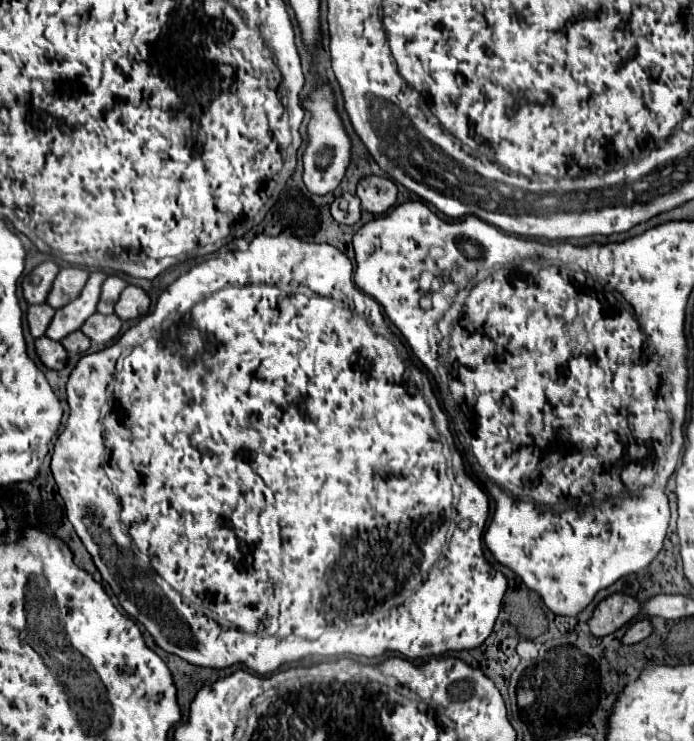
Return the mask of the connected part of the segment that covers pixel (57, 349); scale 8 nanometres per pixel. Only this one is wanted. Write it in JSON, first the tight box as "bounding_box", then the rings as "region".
{"bounding_box":[35,336,67,370],"region":[[[43,336],[43,338],[37,338],[35,340],[35,348],[37,348],[37,354],[39,354],[41,362],[47,368],[61,370],[65,366],[65,362],[67,362],[67,350],[63,348],[61,342]]]}

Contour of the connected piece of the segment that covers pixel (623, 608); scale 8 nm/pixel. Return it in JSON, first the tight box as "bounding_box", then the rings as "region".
{"bounding_box":[589,594,641,636],"region":[[[611,594],[593,612],[589,628],[593,636],[607,636],[619,630],[641,612],[641,602],[627,594]]]}

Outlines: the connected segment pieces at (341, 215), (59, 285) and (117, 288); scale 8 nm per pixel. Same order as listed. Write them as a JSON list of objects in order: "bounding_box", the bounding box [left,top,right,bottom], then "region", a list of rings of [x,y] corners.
[{"bounding_box":[331,192,361,224],"region":[[[345,192],[337,196],[331,204],[331,216],[339,224],[357,224],[361,218],[361,202],[357,196]]]},{"bounding_box":[47,266,89,308],"region":[[[65,266],[53,282],[53,290],[49,292],[47,304],[51,304],[53,308],[61,308],[69,304],[81,294],[87,278],[89,278],[89,270],[77,266]]]},{"bounding_box":[97,274,127,314],"region":[[[109,274],[109,278],[103,282],[103,288],[101,288],[101,300],[99,300],[97,312],[111,314],[115,310],[115,302],[119,300],[119,294],[123,292],[125,286],[127,286],[127,282],[123,278],[119,278],[117,274]]]}]

